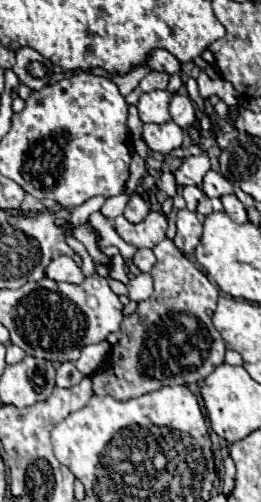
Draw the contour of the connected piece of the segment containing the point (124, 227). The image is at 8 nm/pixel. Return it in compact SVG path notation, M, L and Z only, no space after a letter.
M150 211L140 223L130 223L126 217L114 219L116 233L136 249L152 249L166 237L168 221L162 211Z

